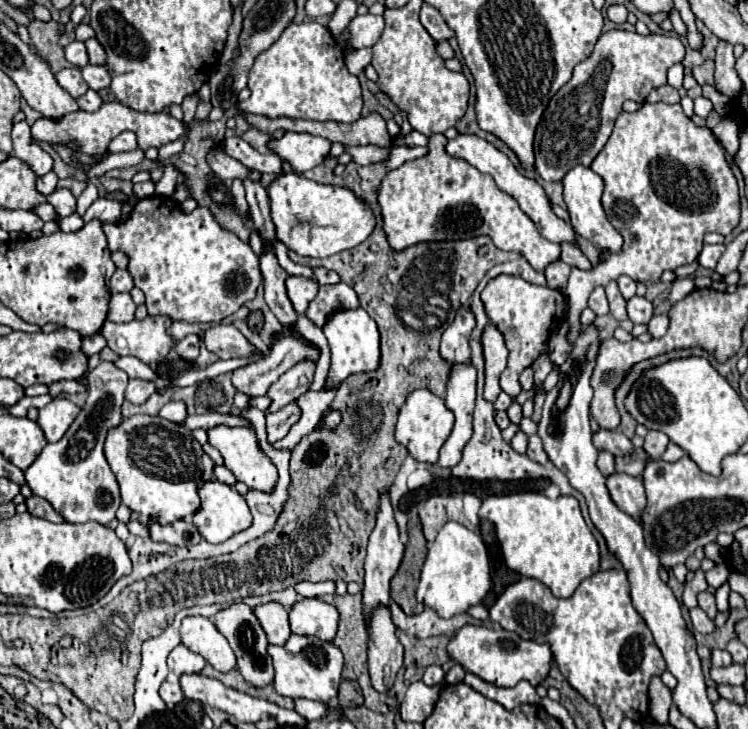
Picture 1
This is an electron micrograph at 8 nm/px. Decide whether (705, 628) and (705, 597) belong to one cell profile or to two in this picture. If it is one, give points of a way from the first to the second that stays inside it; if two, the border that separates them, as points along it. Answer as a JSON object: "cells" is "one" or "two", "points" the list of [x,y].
{"cells":"two","points":[[698,606],[702,608],[702,610],[704,610],[704,612],[708,615],[708,618],[713,619]]}

